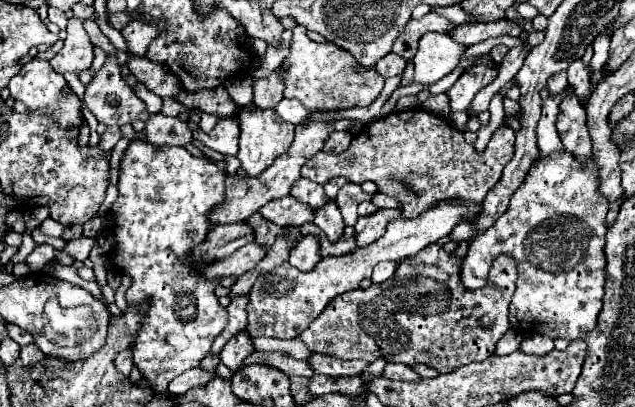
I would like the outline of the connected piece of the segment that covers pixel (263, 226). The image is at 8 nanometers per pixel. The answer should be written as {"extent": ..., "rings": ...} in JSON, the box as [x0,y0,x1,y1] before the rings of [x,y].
{"extent":[247,213,287,251],"rings":[[[261,213],[251,215],[251,217],[247,219],[247,223],[249,223],[249,225],[253,227],[253,231],[255,231],[255,241],[257,241],[259,245],[263,245],[267,251],[271,249],[271,245],[275,243],[275,239],[277,239],[279,235],[287,233],[285,227],[277,227],[275,223],[269,223],[267,219],[263,219]]]}

